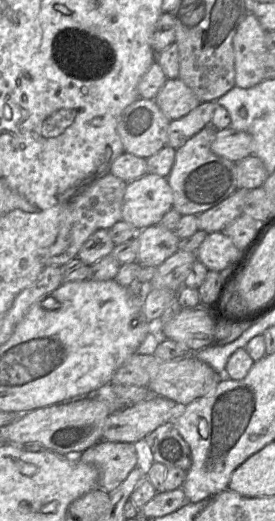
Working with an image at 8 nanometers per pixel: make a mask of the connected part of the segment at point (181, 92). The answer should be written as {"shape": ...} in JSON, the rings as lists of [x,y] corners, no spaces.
{"shape":[[[167,78],[154,100],[170,121],[185,116],[201,103],[179,78]]]}

